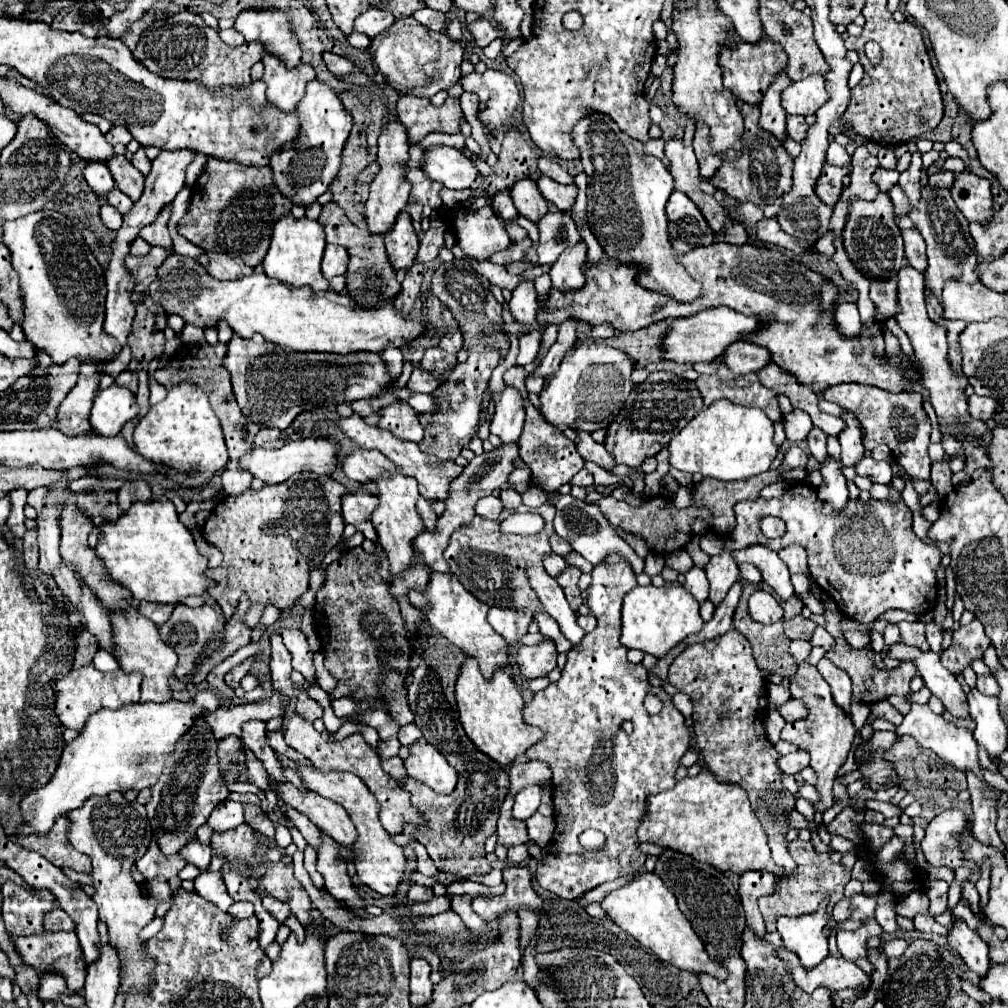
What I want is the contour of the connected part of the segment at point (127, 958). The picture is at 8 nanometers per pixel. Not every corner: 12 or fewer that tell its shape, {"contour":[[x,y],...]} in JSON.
{"contour":[[120,792],[70,812],[70,844],[92,860],[120,988],[146,994],[156,960],[140,932],[162,900],[130,868],[152,840]]}

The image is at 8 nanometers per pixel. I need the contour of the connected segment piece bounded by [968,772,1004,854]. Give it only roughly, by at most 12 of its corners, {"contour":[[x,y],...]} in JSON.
{"contour":[[968,774],[972,836],[1004,854],[996,832],[996,800],[980,796],[980,780]]}

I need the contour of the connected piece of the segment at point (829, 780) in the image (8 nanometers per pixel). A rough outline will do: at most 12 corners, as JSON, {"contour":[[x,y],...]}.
{"contour":[[808,660],[790,680],[808,716],[782,740],[810,750],[824,812],[858,734],[830,686]]}

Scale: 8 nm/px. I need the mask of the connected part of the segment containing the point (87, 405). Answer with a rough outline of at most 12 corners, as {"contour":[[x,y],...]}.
{"contour":[[82,364],[74,386],[58,408],[64,434],[92,432],[88,412],[100,372]]}

